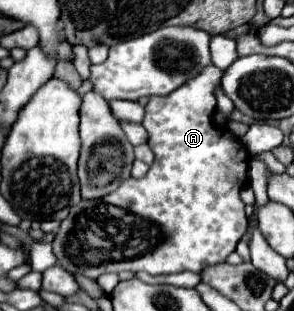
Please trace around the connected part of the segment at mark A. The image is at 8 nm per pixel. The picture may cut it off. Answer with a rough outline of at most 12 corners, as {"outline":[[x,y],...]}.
{"outline":[[207,65],[143,127],[141,179],[73,205],[71,275],[223,263],[247,231],[247,151],[211,123]]}

